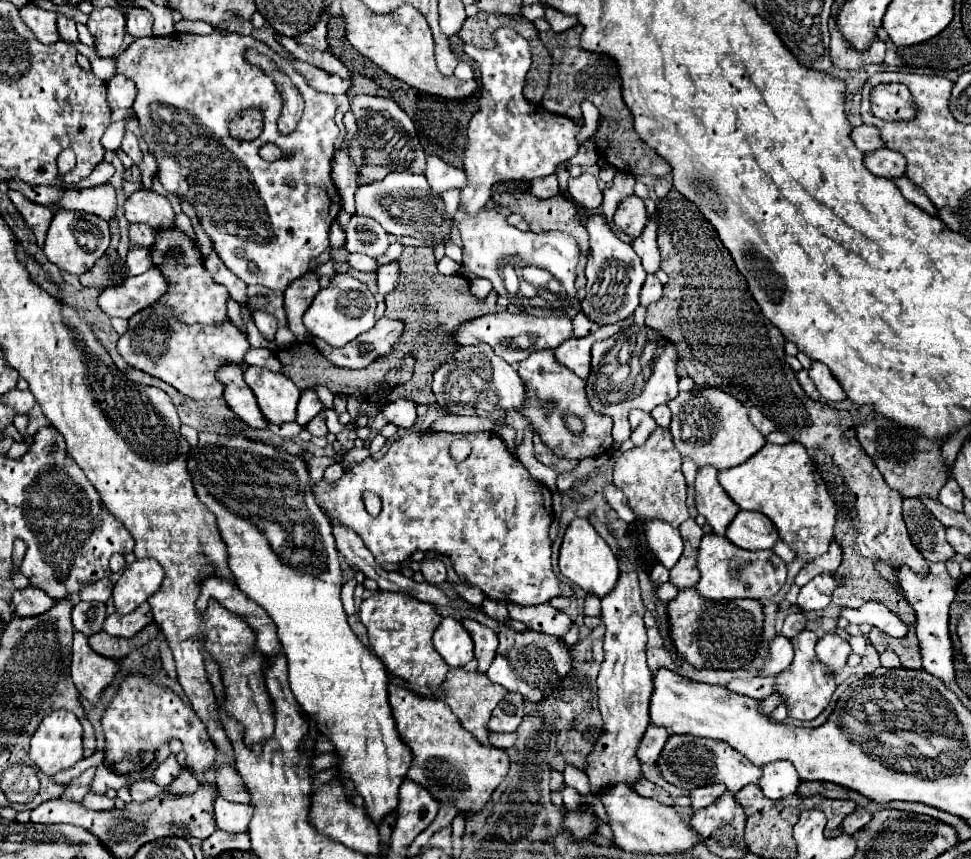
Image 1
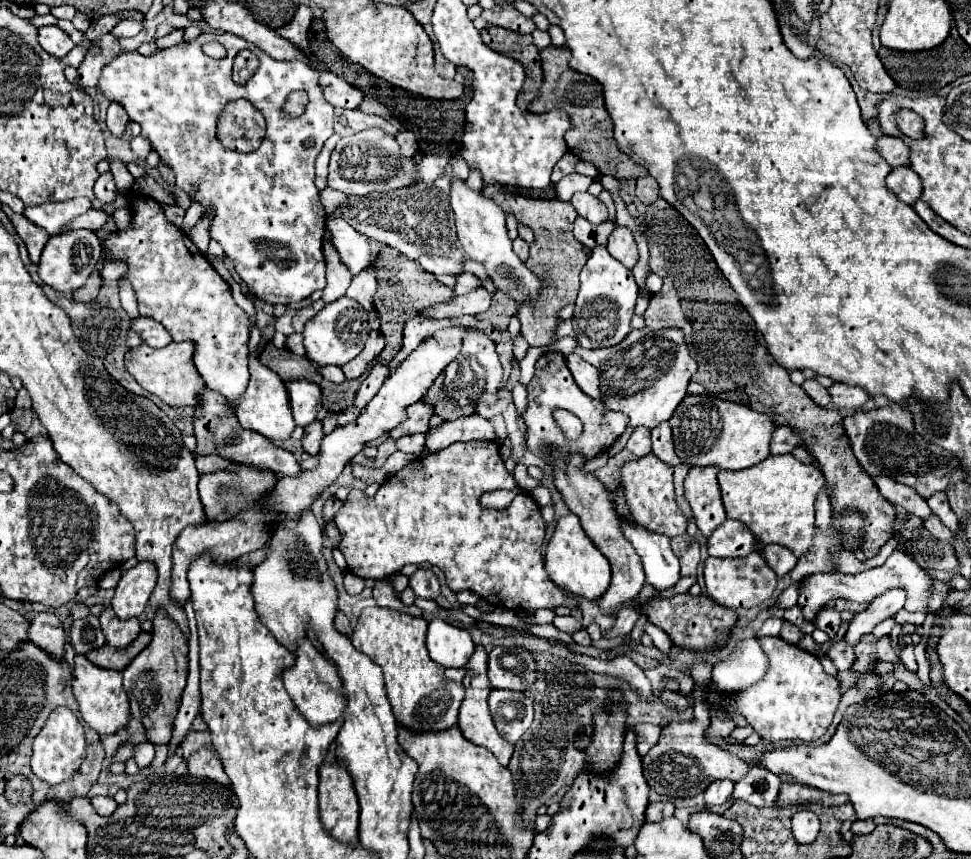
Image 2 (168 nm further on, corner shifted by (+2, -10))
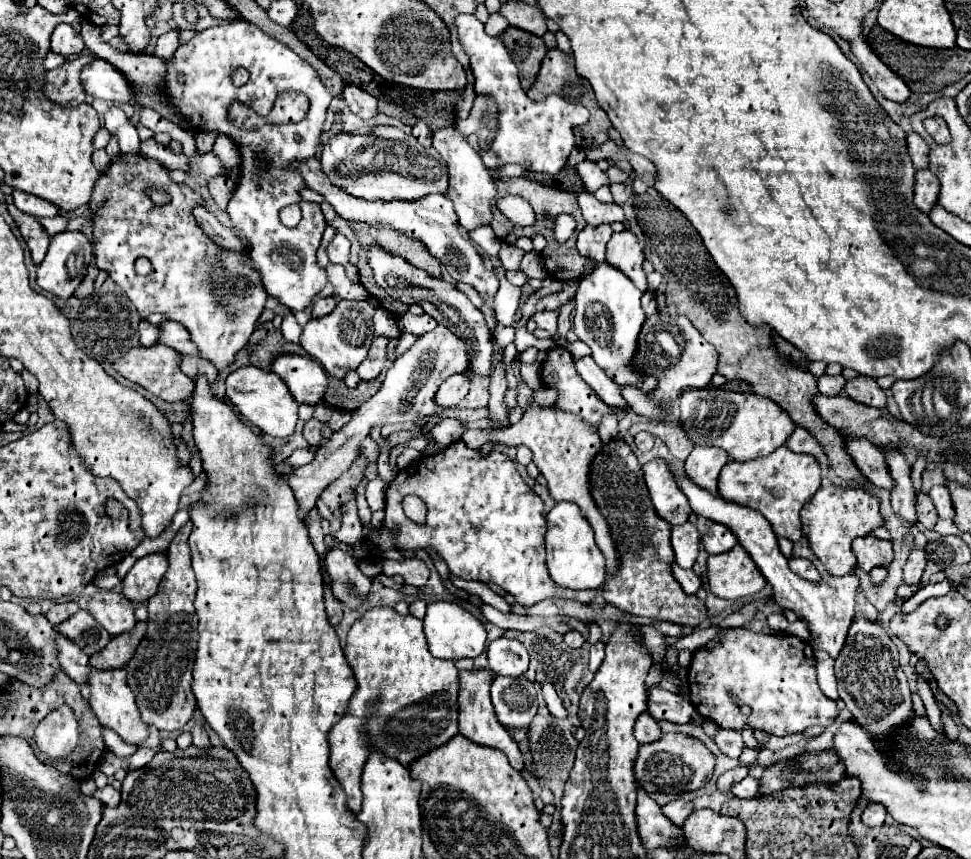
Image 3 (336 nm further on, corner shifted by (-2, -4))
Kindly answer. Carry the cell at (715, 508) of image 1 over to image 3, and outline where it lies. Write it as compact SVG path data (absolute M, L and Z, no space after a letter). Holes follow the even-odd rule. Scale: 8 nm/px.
M694 446L690 456L686 458L686 474L698 486L718 494L718 474L722 466L728 462L728 454L716 446Z

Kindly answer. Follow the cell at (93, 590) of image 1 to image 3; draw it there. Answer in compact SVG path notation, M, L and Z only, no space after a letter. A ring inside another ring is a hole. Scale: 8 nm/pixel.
M62 602L62 604L54 604L48 612L46 612L46 618L50 620L50 624L58 626L60 622L68 620L72 614L76 614L80 608L76 602Z

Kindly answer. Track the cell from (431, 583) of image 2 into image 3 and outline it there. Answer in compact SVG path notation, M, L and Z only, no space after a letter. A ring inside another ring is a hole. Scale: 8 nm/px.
M406 558L406 560L400 560L400 562L386 560L384 562L384 574L386 576L400 574L406 584L422 588L422 586L426 586L430 572L428 572L428 568L426 568L426 564L422 560L418 560L418 558Z

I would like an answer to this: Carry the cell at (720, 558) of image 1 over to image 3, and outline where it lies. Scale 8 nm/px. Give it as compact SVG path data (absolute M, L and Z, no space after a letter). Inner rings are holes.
M734 546L728 552L708 558L708 586L720 598L738 600L760 592L766 580L754 566L750 554Z

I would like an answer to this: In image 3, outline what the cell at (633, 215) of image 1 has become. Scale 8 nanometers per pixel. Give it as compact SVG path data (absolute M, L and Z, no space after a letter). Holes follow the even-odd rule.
M630 230L612 234L606 248L606 262L626 274L640 292L646 292L646 274L642 270L644 252Z

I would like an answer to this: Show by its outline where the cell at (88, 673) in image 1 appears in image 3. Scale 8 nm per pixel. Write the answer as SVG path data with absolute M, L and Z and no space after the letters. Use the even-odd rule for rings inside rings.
M90 668L90 706L102 726L114 730L126 744L142 744L148 738L148 724L142 722L134 692L126 684L126 670L92 670Z

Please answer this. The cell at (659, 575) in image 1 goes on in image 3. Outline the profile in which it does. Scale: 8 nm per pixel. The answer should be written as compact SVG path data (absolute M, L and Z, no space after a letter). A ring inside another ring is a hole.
M598 642L598 644L590 646L590 662L588 662L590 672L596 672L600 668L602 660L604 660L604 642Z

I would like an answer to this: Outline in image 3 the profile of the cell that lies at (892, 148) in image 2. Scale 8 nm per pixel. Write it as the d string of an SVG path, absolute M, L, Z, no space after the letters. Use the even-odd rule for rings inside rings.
M916 132L908 134L908 152L910 152L910 158L912 158L912 162L914 162L914 166L918 170L928 168L928 164L930 164L928 162L930 148L928 148L928 144L924 142L924 138L920 134L916 134Z

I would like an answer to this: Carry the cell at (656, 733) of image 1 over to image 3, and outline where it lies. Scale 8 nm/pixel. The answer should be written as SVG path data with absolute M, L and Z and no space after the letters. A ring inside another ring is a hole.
M642 712L642 716L634 724L634 738L640 744L650 744L650 742L656 742L660 736L662 736L662 730L658 722L648 712Z

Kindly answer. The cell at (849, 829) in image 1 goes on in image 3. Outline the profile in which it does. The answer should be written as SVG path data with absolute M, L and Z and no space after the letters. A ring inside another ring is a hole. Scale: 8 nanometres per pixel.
M870 802L868 808L862 814L862 822L866 826L882 826L884 818L886 818L886 808L882 804L878 804L878 802Z

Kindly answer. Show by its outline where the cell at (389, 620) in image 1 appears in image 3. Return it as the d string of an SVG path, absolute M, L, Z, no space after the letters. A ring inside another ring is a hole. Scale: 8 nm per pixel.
M386 606L372 608L354 622L344 656L354 670L358 690L342 718L330 728L328 764L346 792L348 810L356 812L362 802L360 774L370 750L378 750L410 768L420 756L458 734L458 670L452 660L440 660L428 652L422 620L410 614L400 616Z

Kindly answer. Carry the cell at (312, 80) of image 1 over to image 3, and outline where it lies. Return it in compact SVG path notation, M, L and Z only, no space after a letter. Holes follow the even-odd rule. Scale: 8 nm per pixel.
M348 84L344 90L344 102L348 104L348 108L362 120L370 120L378 114L378 100L374 96L370 96L368 92L360 90L358 86Z

